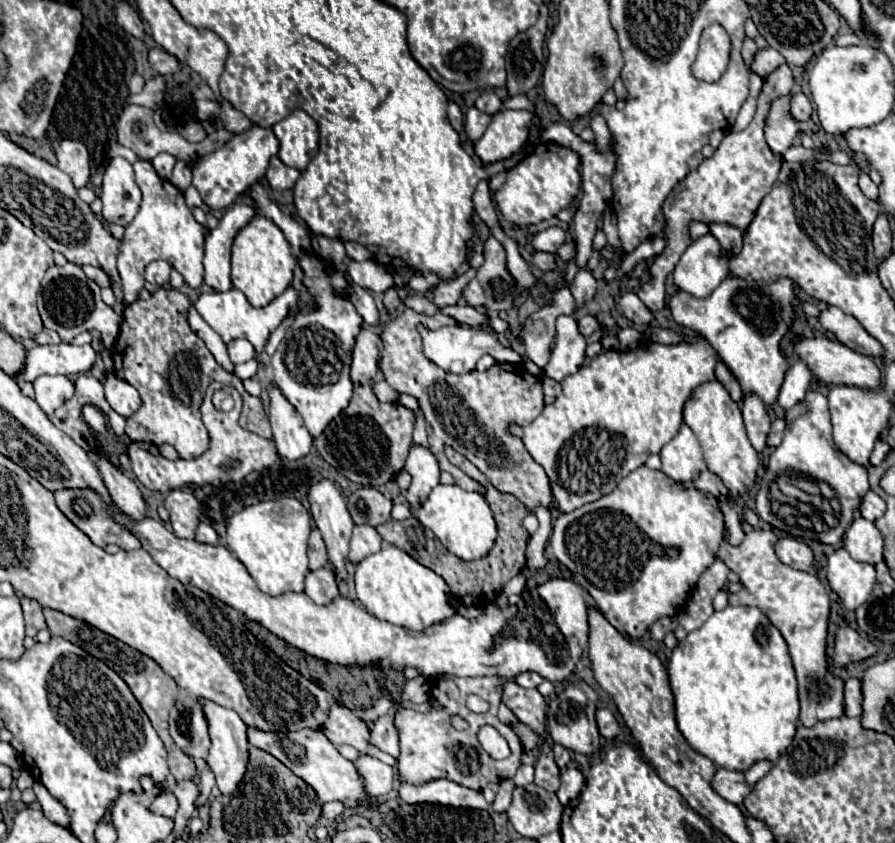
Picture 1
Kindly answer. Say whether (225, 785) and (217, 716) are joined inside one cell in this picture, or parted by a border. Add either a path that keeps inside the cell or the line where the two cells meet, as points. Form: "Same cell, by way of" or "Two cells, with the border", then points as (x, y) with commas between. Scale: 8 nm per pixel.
Same cell, by way of (232, 772)

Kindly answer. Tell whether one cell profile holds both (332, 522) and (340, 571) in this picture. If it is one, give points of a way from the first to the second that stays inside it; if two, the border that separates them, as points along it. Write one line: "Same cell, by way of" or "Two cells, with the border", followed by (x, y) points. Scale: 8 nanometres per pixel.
Same cell, by way of (335, 536)

